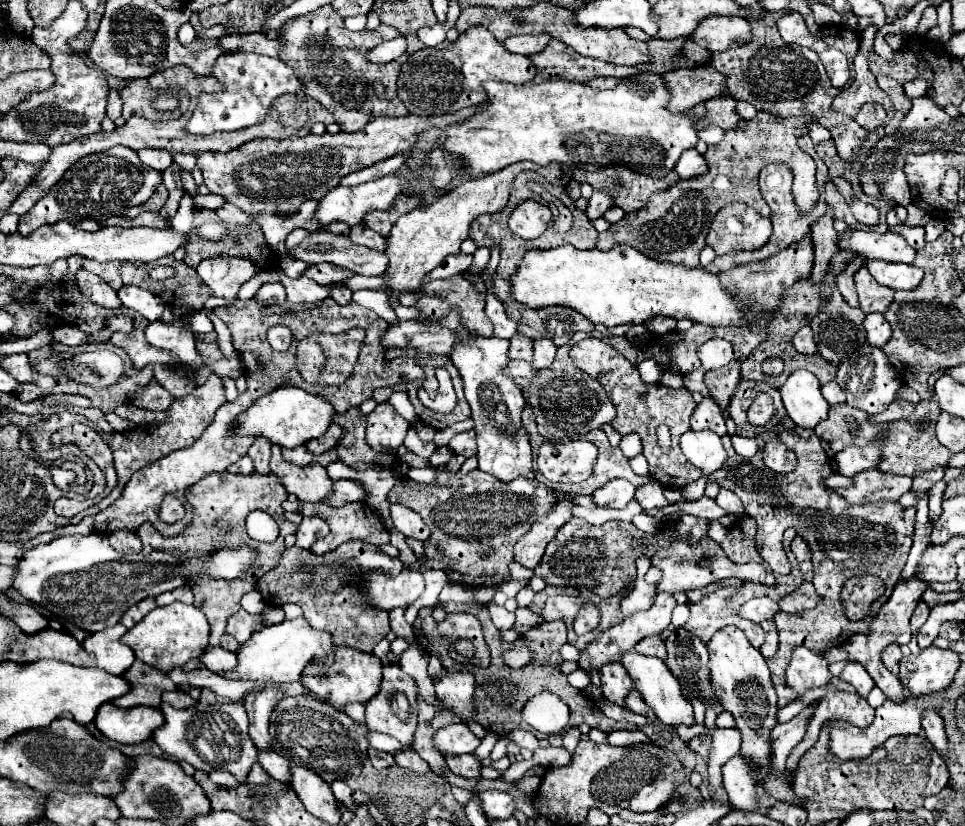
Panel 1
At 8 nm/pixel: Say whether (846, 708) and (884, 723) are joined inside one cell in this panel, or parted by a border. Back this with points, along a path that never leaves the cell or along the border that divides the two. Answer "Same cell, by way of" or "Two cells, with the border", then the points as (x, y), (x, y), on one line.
Two cells, with the border (821, 729), (822, 723), (827, 722), (827, 720), (845, 721), (860, 727), (860, 729), (865, 729), (874, 721), (875, 710)

